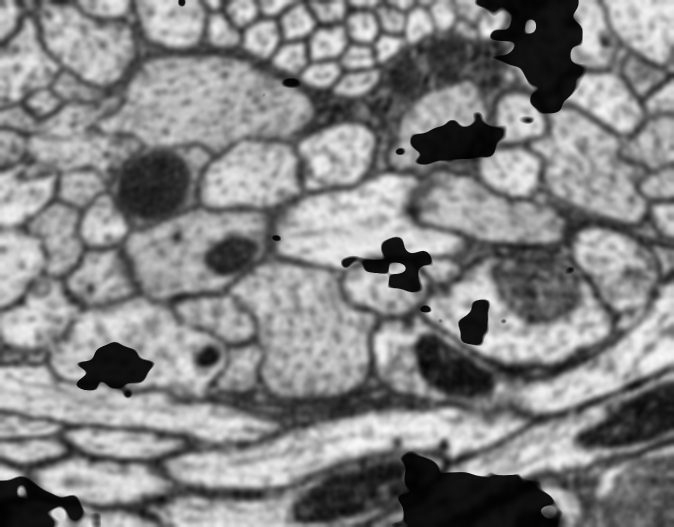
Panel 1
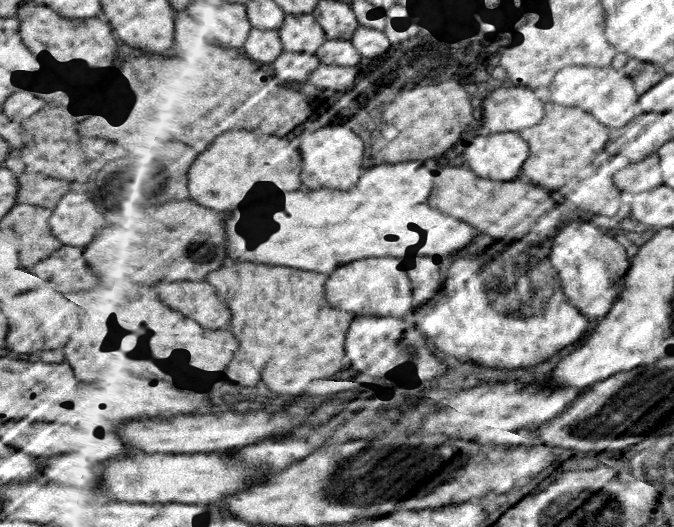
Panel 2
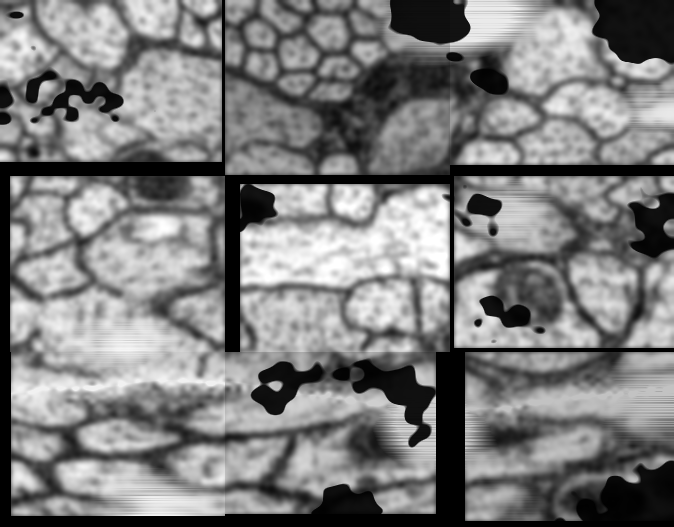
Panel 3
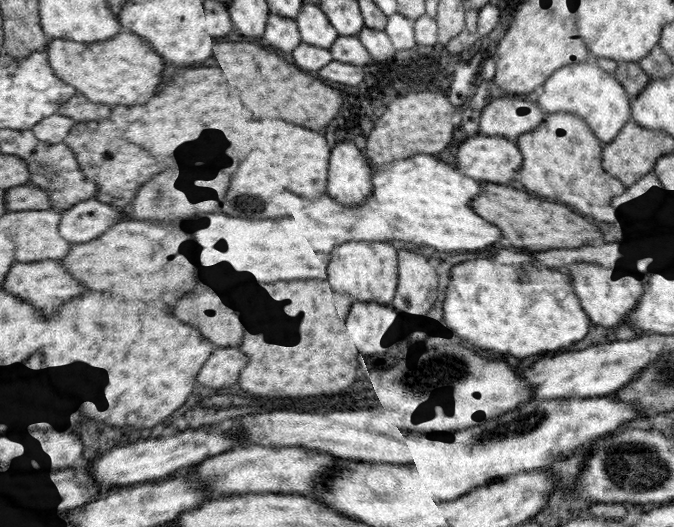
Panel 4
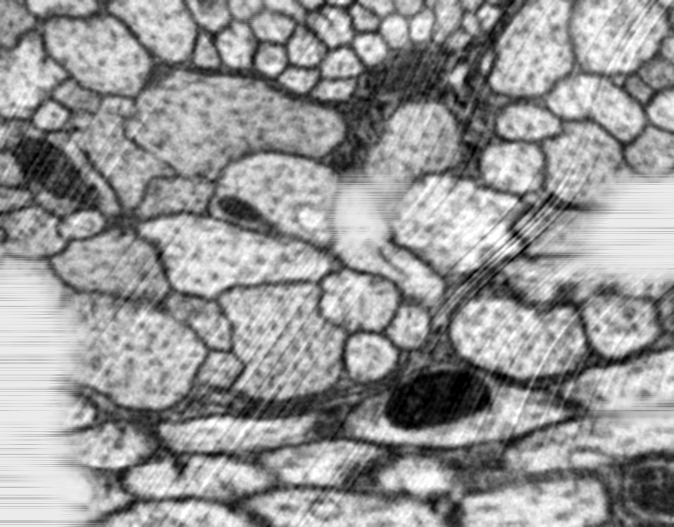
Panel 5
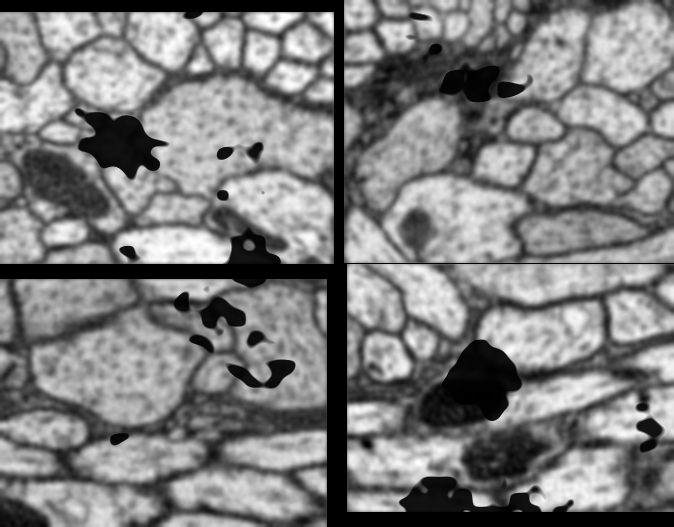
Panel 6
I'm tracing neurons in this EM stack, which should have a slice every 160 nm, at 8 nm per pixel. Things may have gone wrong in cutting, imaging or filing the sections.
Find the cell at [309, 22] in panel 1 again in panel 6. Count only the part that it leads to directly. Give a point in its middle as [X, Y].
[276, 17]

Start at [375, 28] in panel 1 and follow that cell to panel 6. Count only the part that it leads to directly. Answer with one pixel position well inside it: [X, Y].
[354, 9]

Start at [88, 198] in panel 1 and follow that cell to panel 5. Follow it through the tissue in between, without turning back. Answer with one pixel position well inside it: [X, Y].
[2, 199]

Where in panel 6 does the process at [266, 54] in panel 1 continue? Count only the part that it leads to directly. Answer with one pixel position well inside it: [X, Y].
[225, 41]

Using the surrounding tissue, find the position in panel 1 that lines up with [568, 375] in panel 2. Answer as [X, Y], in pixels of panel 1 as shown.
[583, 381]

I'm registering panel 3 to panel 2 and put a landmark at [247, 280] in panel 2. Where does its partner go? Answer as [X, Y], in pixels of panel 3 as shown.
[274, 300]

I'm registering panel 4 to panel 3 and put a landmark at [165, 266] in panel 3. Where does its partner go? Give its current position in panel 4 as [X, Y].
[170, 270]

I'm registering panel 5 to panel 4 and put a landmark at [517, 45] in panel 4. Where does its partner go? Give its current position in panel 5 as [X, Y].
[520, 46]

